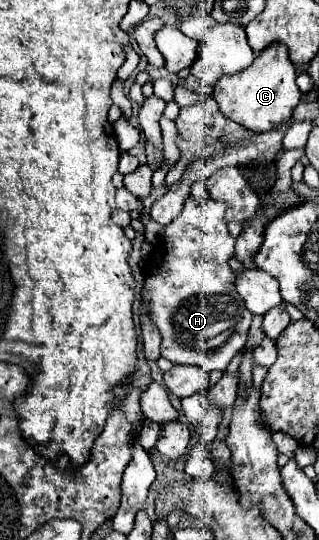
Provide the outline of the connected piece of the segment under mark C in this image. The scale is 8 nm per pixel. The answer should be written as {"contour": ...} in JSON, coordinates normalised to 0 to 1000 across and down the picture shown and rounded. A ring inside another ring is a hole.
{"contour":[[[840,83],[840,91],[828,91],[828,98],[815,98],[777,128],[690,143],[671,161],[671,183],[715,220],[803,246],[853,243],[878,228],[903,224],[915,202],[947,183],[947,172],[928,157],[928,124],[915,113],[903,113],[903,91],[890,91],[890,83]]]}

